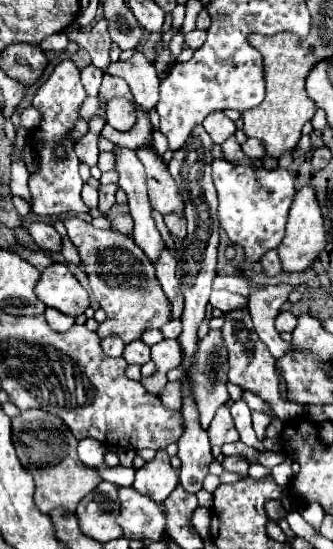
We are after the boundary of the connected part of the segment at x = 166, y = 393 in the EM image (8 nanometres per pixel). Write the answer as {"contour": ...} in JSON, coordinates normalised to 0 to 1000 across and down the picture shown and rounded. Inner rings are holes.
{"contour":[[[505,694],[498,705],[486,709],[480,727],[505,745],[541,745],[547,741],[547,712],[541,709],[547,709],[541,694]]]}

